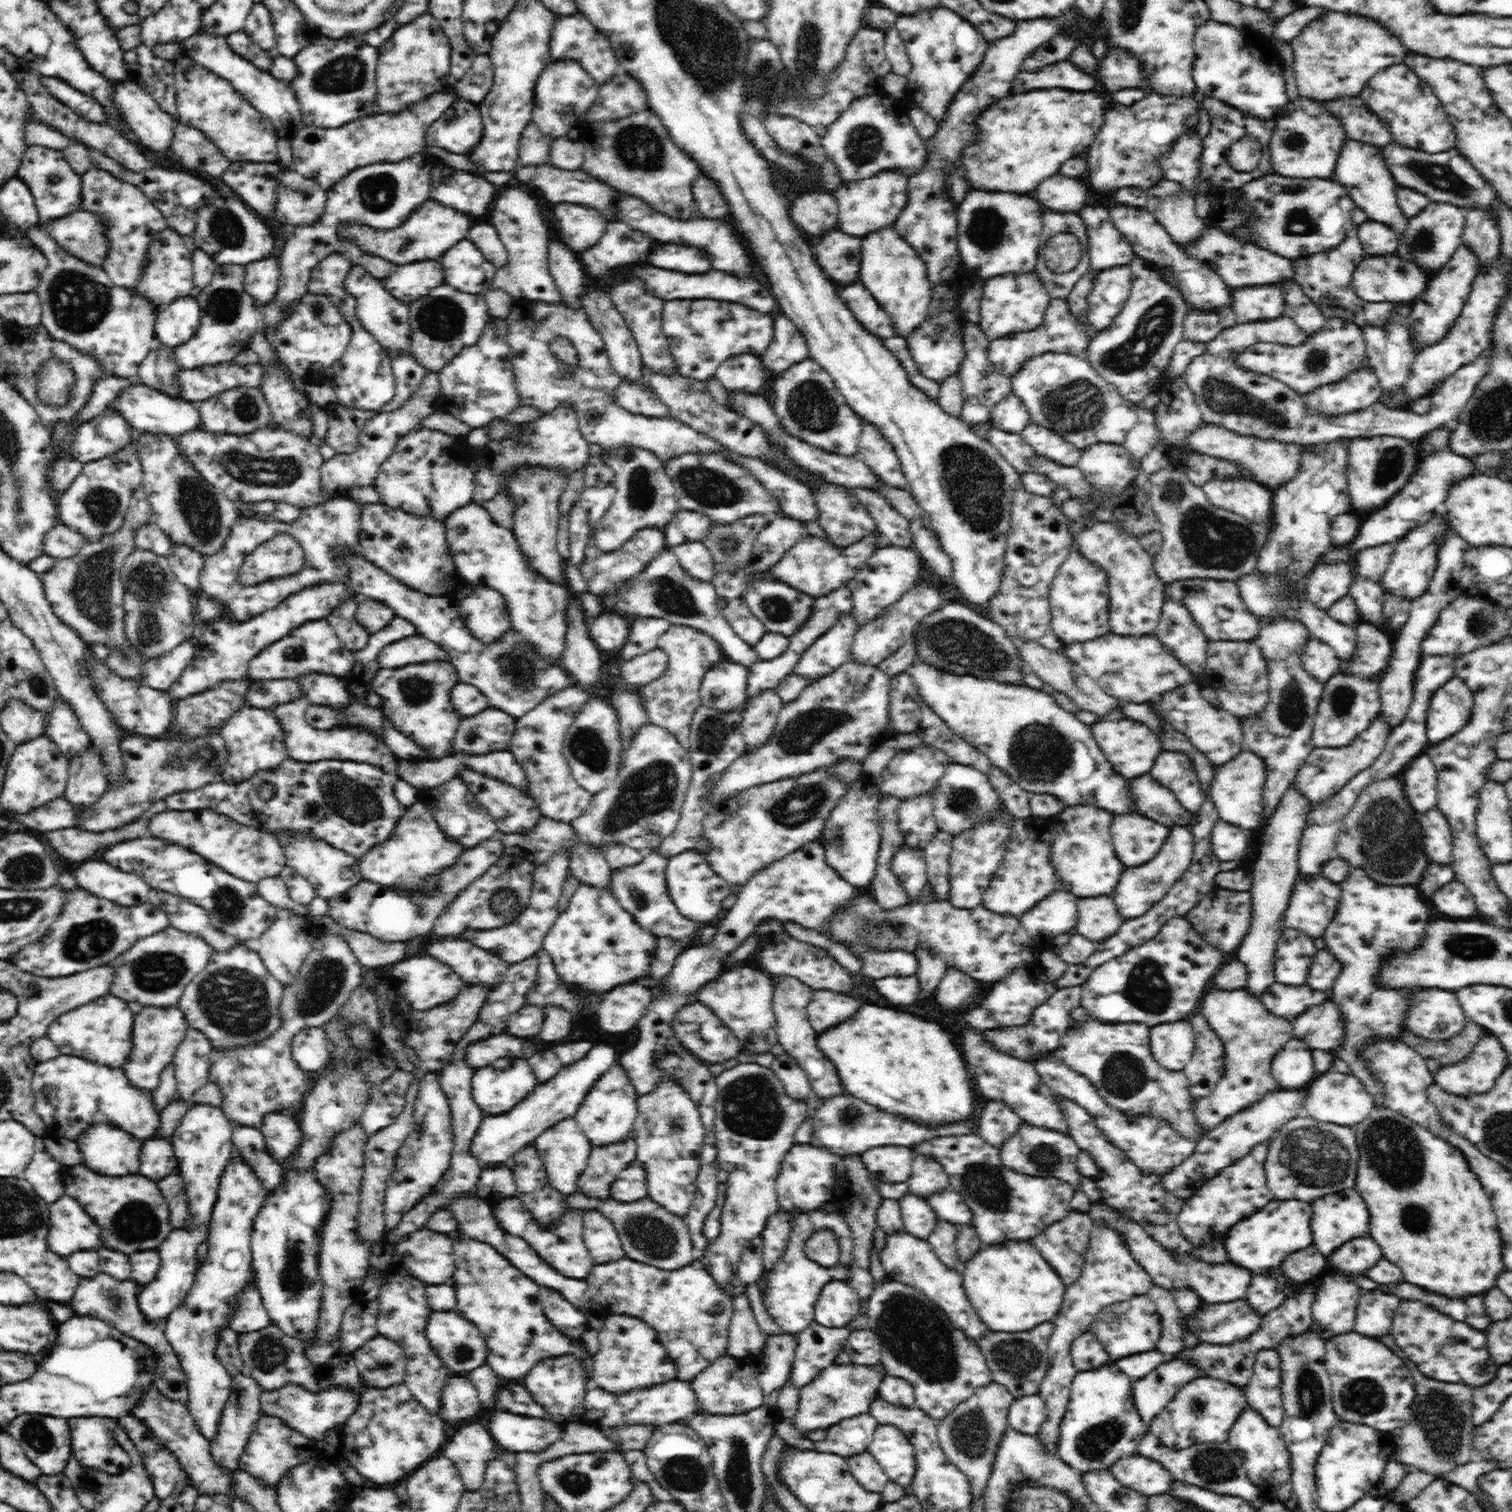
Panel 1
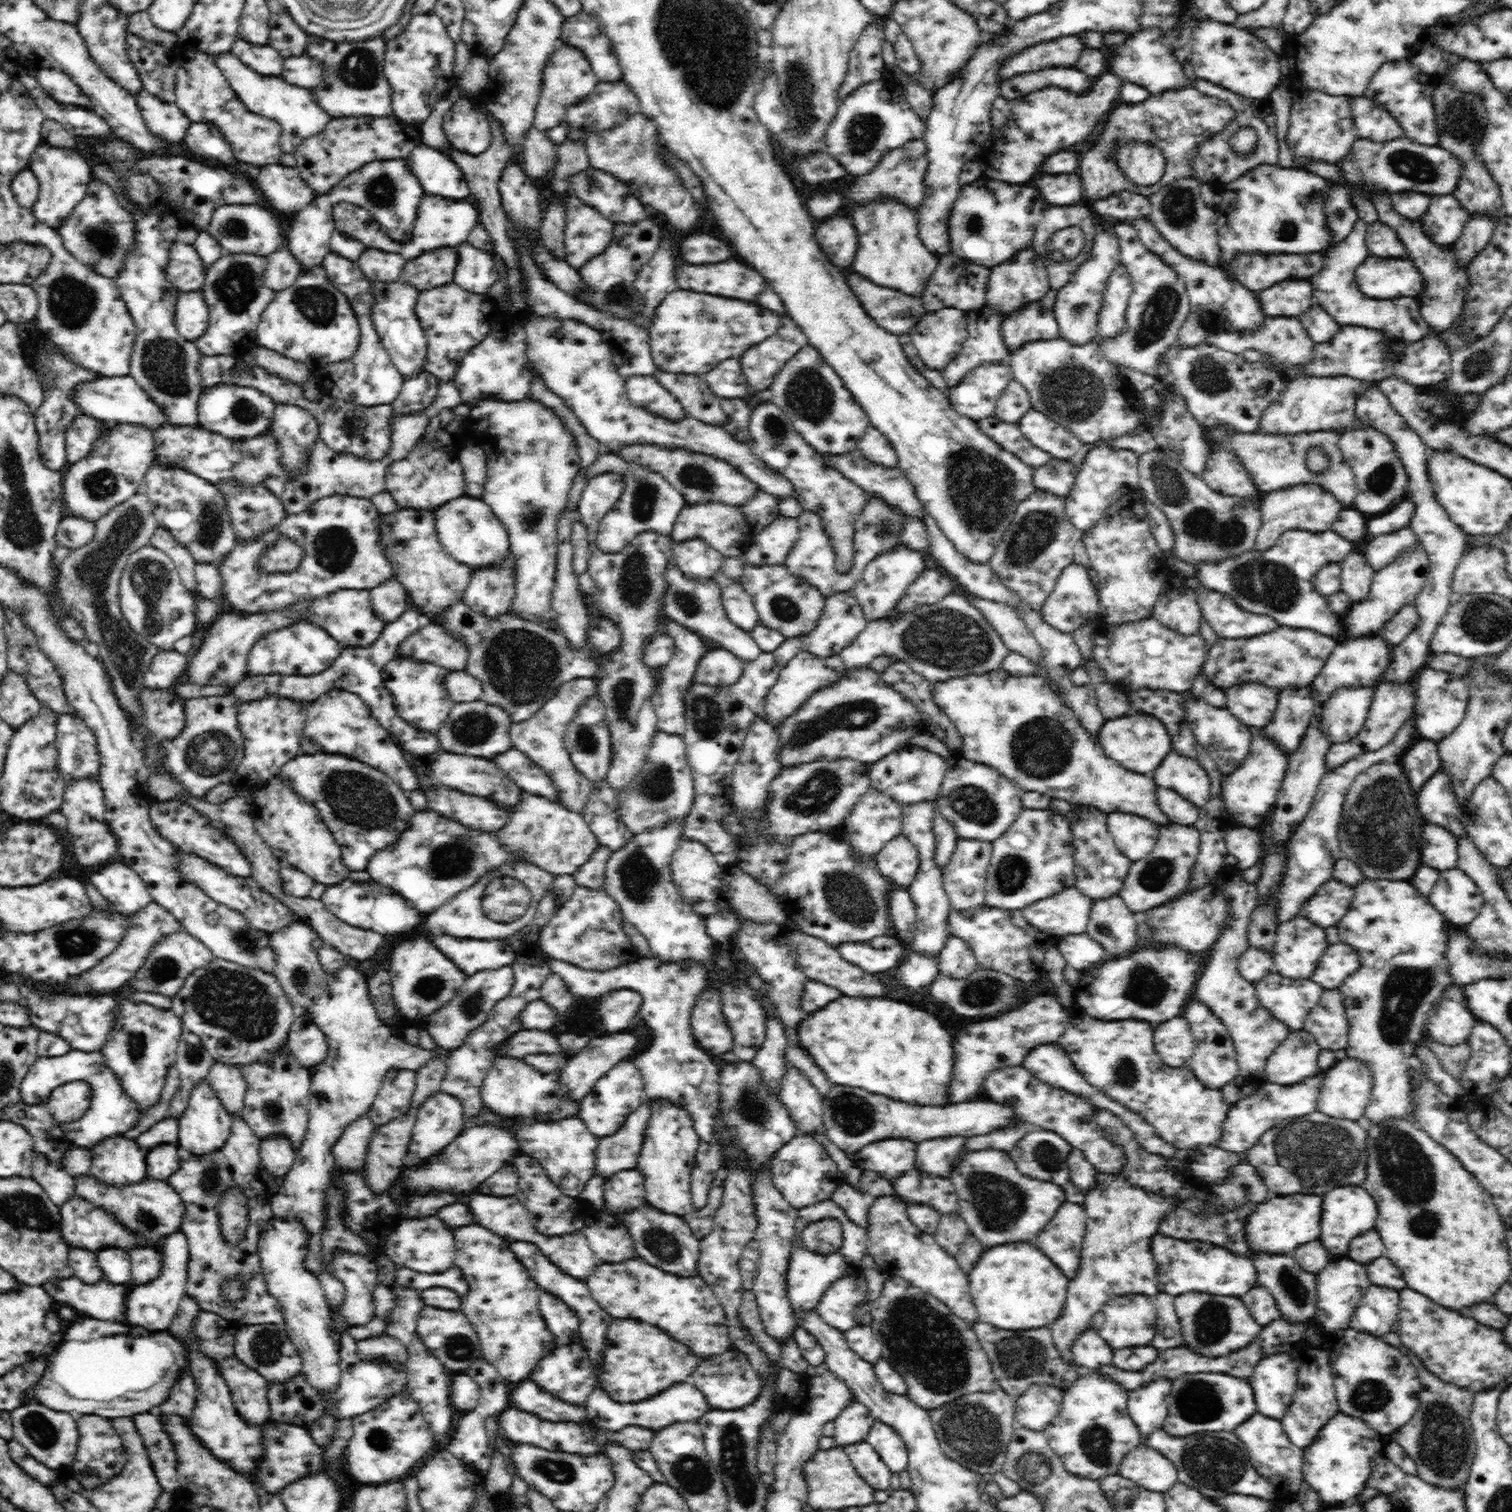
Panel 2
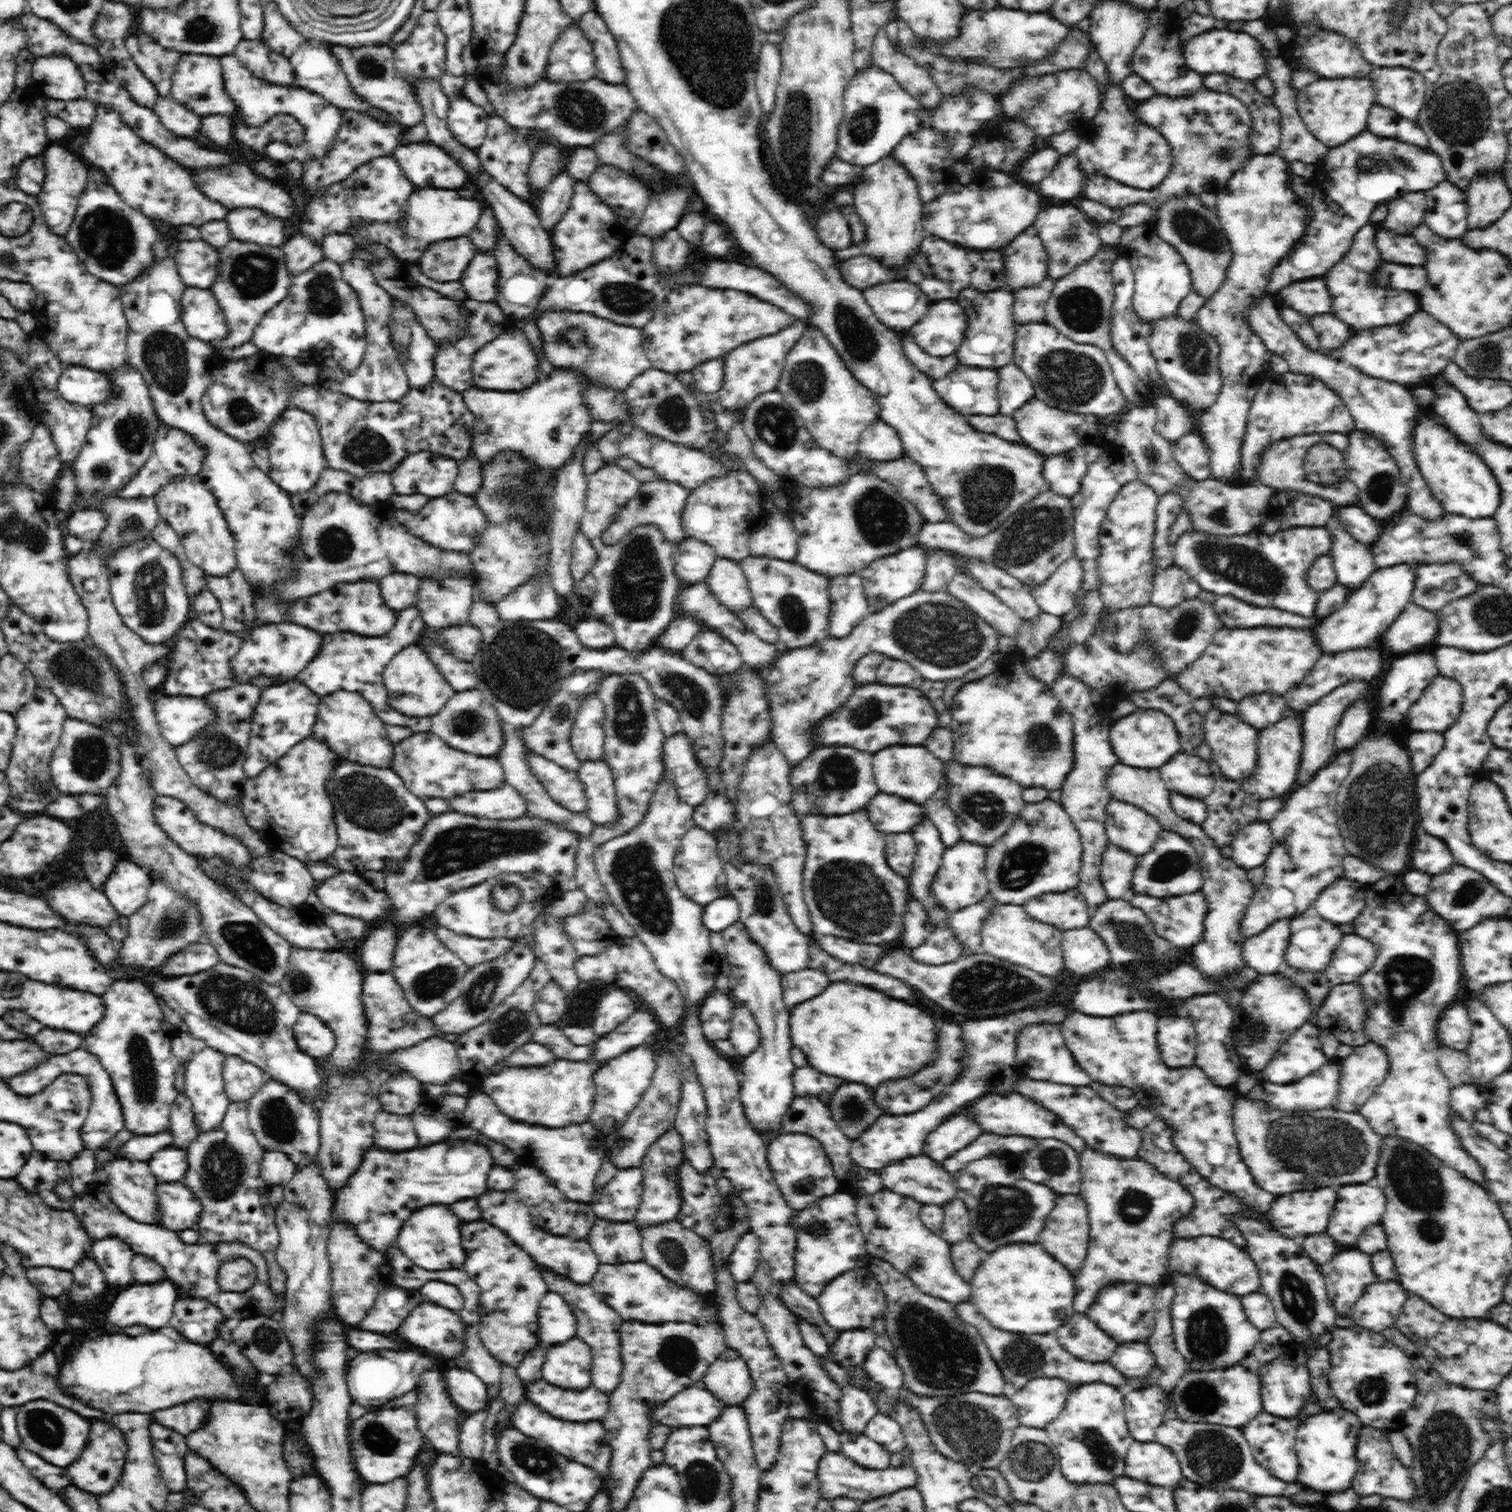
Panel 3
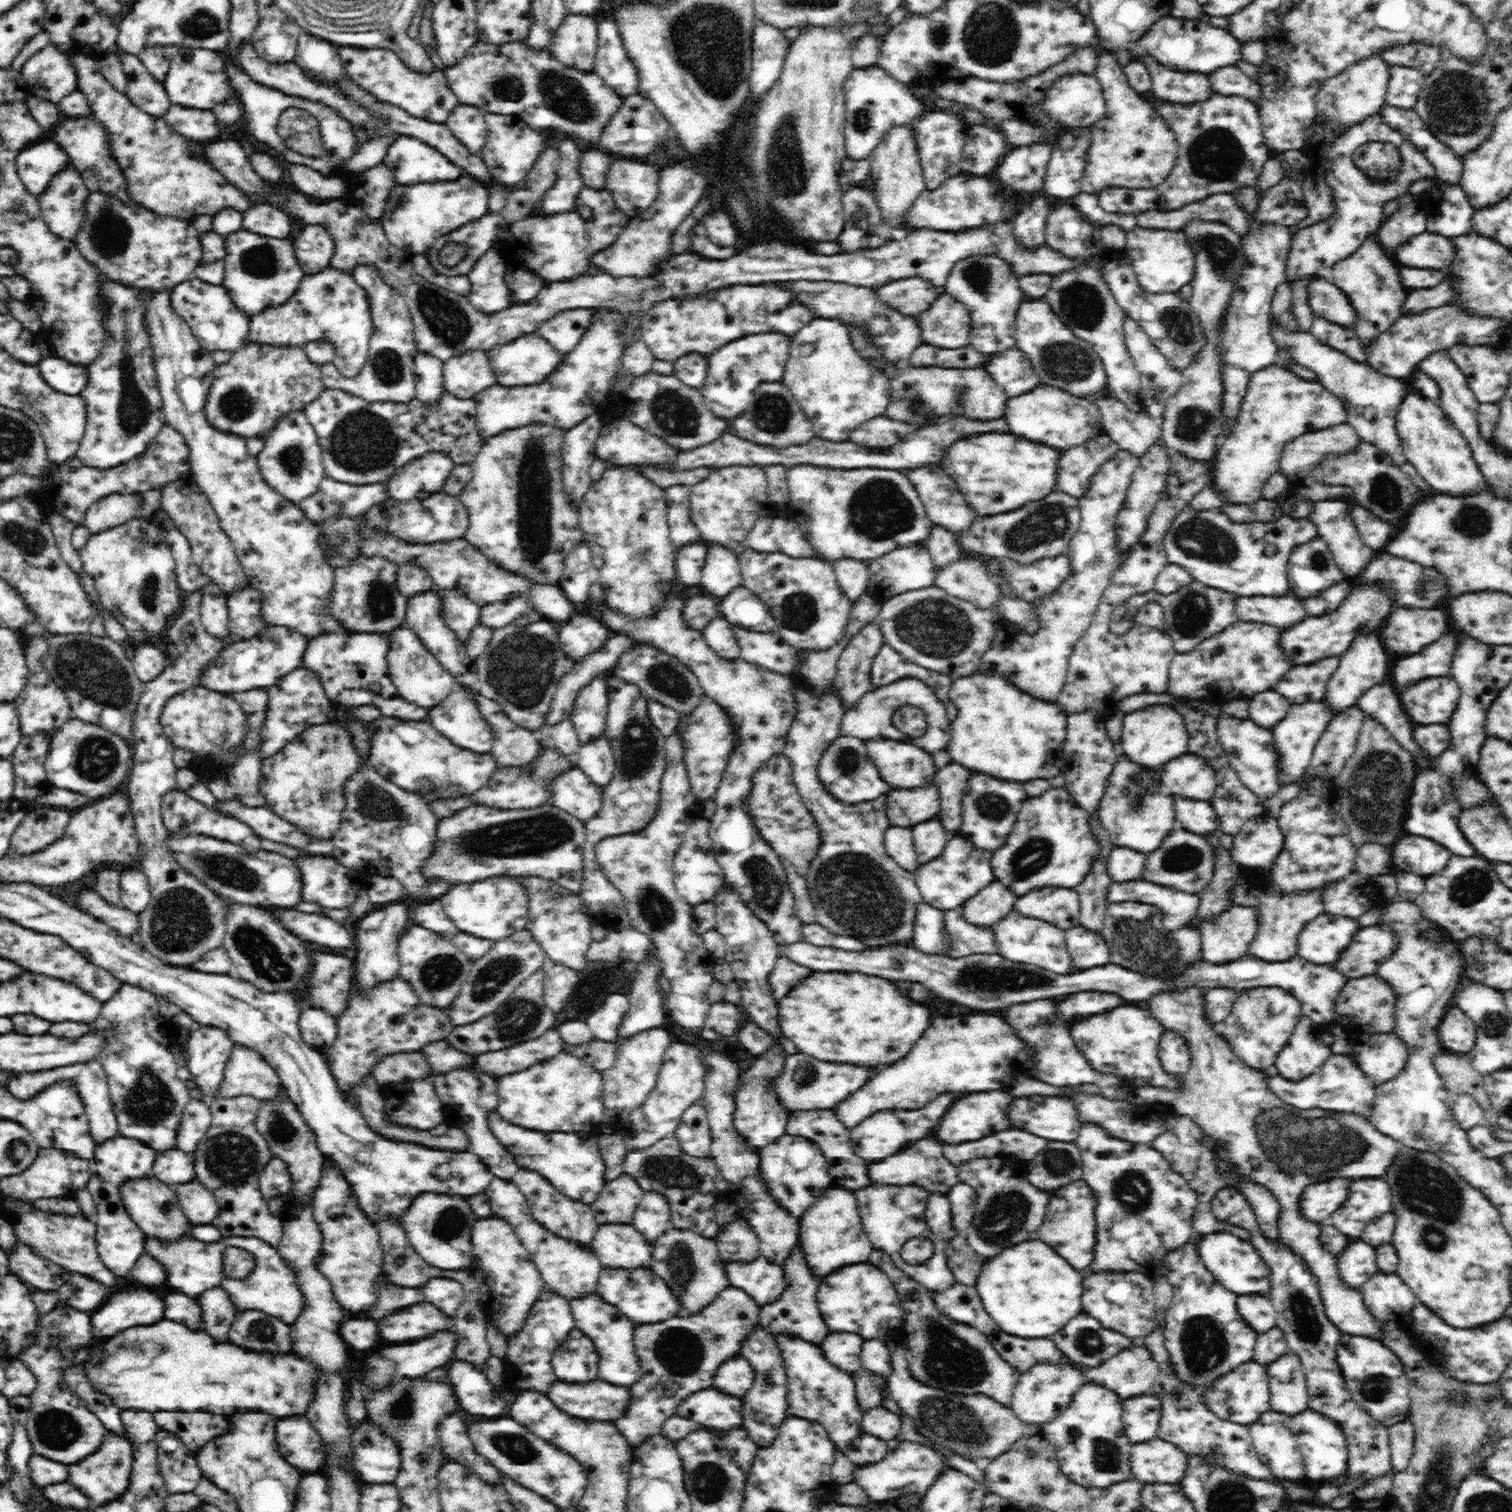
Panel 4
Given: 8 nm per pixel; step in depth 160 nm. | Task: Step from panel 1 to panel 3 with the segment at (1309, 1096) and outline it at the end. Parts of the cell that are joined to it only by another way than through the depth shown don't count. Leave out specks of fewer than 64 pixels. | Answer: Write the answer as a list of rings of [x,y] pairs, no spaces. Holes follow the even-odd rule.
[[[1367,1042],[1354,1047],[1354,1051],[1338,1060],[1342,1067],[1339,1096],[1332,1109],[1358,1113],[1361,1106],[1376,1092],[1391,1068],[1387,1051],[1377,1043]]]

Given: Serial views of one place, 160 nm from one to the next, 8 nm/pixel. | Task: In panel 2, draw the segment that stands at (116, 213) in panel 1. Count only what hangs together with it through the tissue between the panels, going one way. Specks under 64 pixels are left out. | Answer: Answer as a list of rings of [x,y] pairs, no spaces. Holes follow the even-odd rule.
[[[98,164],[91,171],[92,179],[111,186],[119,202],[134,215],[135,229],[140,230],[140,238],[135,238],[136,250],[132,250],[123,260],[124,274],[114,278],[138,329],[129,362],[130,377],[162,409],[171,425],[198,426],[198,404],[204,390],[202,372],[199,370],[203,353],[194,341],[182,338],[176,331],[176,302],[181,292],[172,288],[164,271],[170,246],[177,240],[182,225],[177,216],[162,209],[148,208],[146,212],[138,212],[122,192],[121,173],[115,169]]]

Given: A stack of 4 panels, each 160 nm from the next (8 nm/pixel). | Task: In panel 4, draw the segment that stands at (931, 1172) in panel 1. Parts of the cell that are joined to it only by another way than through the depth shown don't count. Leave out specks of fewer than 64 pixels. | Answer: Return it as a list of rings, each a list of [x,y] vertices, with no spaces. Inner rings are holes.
[[[1001,1090],[980,1091],[979,1093],[969,1093],[970,1096],[958,1100],[946,1114],[941,1118],[938,1132],[933,1134],[944,1144],[948,1142],[972,1142],[981,1138],[990,1136],[990,1134],[999,1133],[1008,1126],[1006,1118],[1006,1108],[1014,1100],[1006,1092]]]

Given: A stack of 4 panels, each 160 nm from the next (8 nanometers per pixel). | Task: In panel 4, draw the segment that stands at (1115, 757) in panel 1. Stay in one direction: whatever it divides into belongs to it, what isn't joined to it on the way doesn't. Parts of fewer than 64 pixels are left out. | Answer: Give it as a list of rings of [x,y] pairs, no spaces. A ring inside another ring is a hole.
[[[1148,706],[1124,716],[1122,738],[1118,742],[1119,751],[1130,761],[1146,767],[1162,766],[1187,752],[1189,736],[1182,716],[1170,706]]]

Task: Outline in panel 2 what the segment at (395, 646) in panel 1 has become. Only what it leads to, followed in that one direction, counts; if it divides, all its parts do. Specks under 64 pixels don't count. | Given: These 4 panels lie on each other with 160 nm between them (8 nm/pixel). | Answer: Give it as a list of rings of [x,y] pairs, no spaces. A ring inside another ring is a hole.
[[[431,622],[399,646],[395,658],[419,659],[436,663],[449,671],[462,671],[468,664],[469,649],[464,642],[448,635],[442,625]]]

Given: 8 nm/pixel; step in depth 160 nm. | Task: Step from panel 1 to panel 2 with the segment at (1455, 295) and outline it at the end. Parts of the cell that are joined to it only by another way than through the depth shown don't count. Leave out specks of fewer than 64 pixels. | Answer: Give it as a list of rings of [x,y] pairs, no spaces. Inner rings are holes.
[[[1482,215],[1469,217],[1458,240],[1452,245],[1452,250],[1458,258],[1458,266],[1470,266],[1472,259],[1485,249],[1496,225],[1494,219]]]

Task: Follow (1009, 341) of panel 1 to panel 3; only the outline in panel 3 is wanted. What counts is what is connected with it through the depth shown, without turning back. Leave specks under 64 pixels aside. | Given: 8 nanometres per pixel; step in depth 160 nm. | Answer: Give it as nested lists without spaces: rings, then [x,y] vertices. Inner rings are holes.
[[[1046,277],[1035,287],[1023,287],[1015,292],[1014,317],[1017,327],[1025,323],[1040,323],[1046,318],[1045,303],[1052,294],[1055,281]]]

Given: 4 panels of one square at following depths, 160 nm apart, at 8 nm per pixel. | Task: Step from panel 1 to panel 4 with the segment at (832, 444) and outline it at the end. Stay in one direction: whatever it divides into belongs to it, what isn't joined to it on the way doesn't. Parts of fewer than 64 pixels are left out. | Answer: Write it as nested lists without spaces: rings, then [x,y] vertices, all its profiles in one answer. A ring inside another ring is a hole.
[[[814,318],[807,323],[804,328],[801,328],[796,334],[791,336],[791,345],[789,348],[789,360],[785,367],[785,374],[781,381],[784,386],[791,391],[796,402],[799,403],[800,409],[804,411],[804,415],[808,417],[812,424],[816,438],[820,438],[825,442],[848,442],[851,441],[851,434],[856,428],[859,428],[864,422],[885,414],[888,406],[891,405],[891,384],[886,375],[879,368],[876,368],[871,360],[862,358],[862,355],[854,347],[854,343],[850,339],[850,325],[839,319],[823,319]]]

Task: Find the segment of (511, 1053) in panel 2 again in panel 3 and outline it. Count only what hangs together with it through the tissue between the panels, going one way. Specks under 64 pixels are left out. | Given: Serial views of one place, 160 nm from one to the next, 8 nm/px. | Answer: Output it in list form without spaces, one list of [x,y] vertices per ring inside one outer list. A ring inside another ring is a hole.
[[[539,1026],[536,1030],[536,1038],[530,1042],[542,1044],[556,1055],[557,1059],[567,1061],[592,1061],[594,1060],[594,1046],[572,1044],[563,1032],[560,1032],[556,1026]]]

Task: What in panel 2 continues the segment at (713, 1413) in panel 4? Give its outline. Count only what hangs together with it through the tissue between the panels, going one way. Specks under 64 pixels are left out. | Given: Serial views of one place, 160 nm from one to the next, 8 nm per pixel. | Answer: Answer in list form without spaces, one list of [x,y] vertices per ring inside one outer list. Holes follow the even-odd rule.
[[[689,1381],[677,1383],[664,1390],[663,1393],[656,1394],[655,1397],[638,1402],[616,1402],[603,1389],[596,1388],[586,1399],[584,1406],[586,1406],[587,1416],[582,1422],[598,1430],[610,1432],[622,1430],[627,1426],[638,1426],[657,1431],[678,1422],[699,1420],[711,1410],[702,1392]]]

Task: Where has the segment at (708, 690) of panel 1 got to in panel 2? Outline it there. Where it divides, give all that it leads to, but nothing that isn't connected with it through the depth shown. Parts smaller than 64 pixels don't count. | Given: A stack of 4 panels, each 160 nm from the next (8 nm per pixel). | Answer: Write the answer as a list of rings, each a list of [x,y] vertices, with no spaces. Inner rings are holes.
[[[722,648],[708,650],[697,663],[694,682],[727,687],[743,673],[745,661]]]

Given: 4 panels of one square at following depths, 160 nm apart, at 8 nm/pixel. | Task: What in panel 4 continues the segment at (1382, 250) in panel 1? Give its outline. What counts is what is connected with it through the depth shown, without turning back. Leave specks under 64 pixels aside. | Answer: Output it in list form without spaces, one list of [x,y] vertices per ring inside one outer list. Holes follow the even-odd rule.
[[[1418,234],[1394,252],[1402,264],[1417,269],[1440,269],[1451,265],[1455,256],[1454,240],[1439,234]]]

